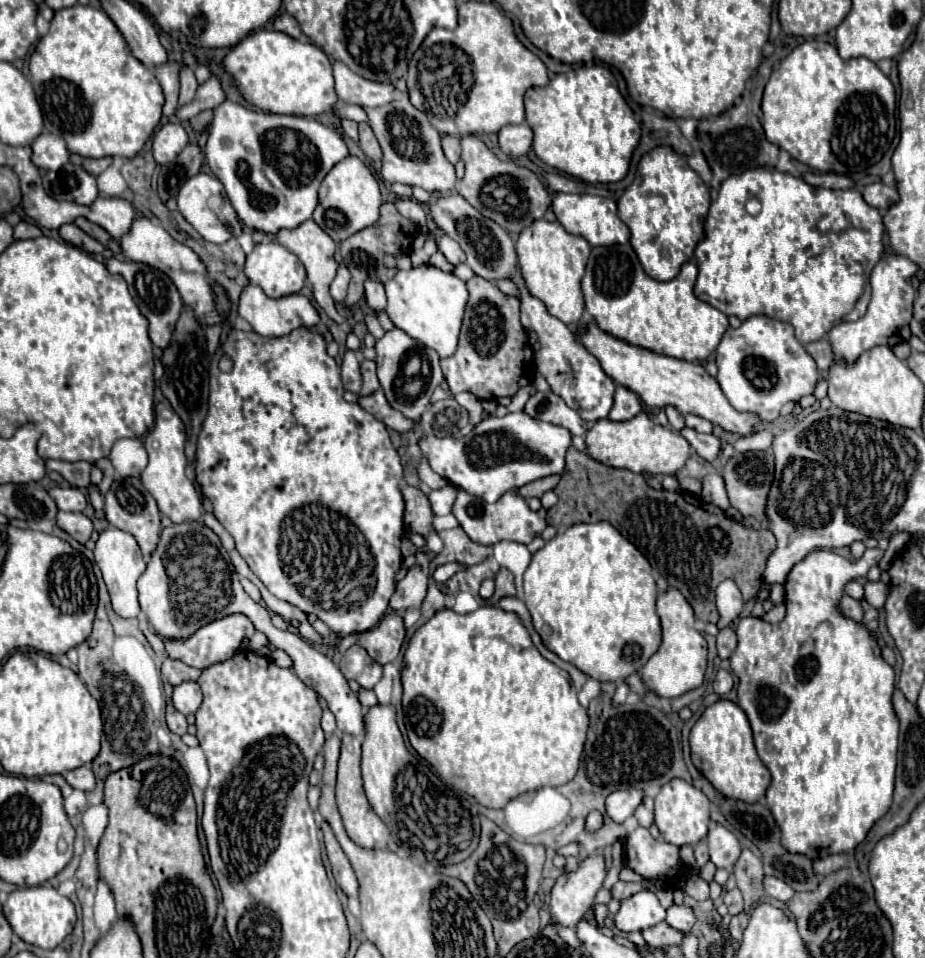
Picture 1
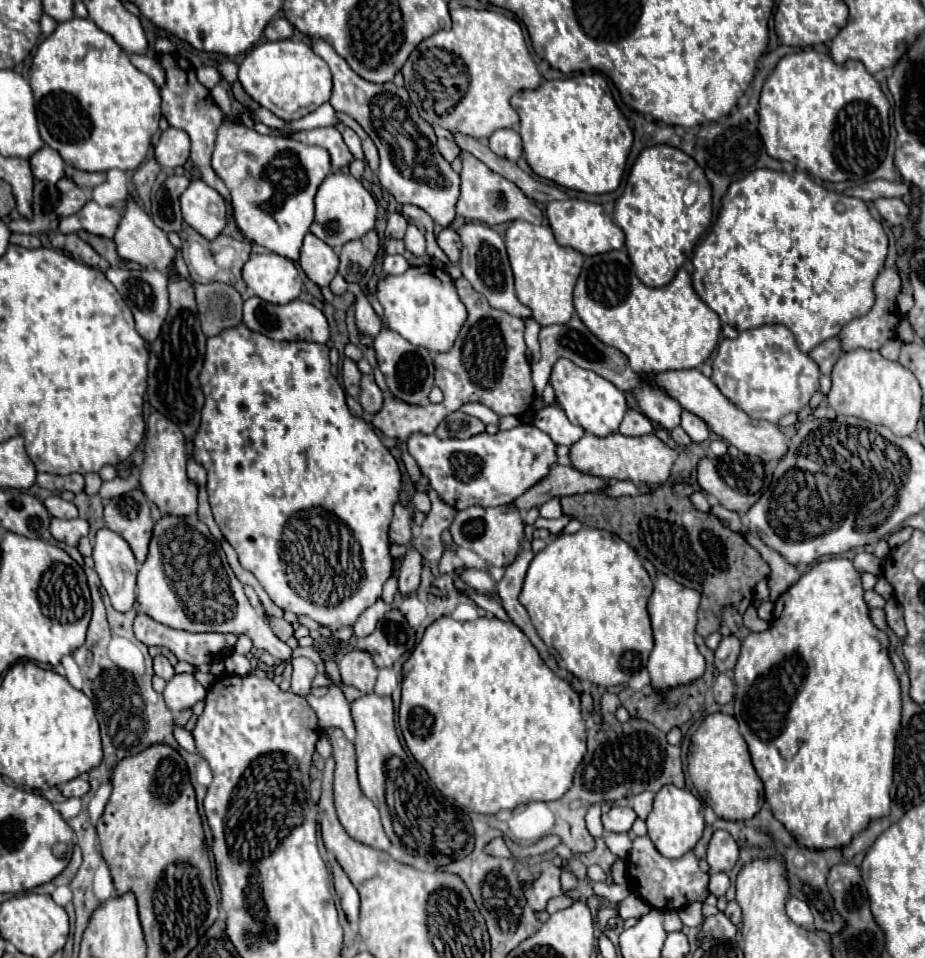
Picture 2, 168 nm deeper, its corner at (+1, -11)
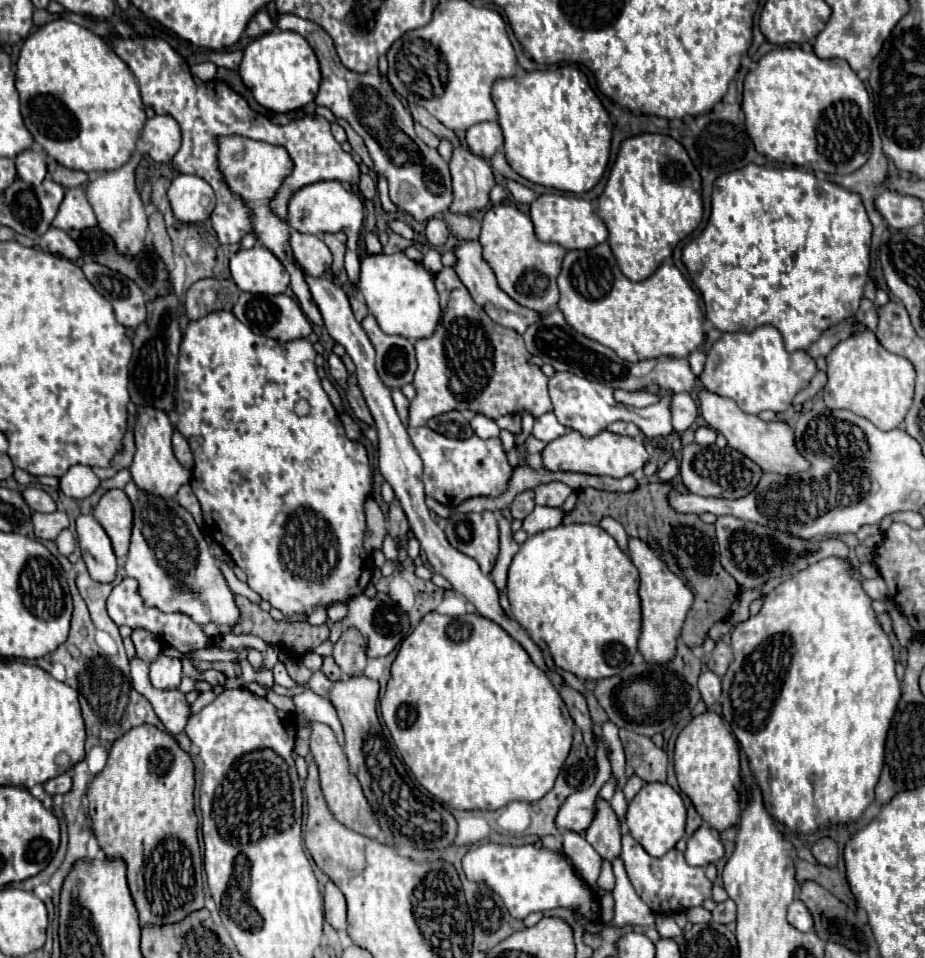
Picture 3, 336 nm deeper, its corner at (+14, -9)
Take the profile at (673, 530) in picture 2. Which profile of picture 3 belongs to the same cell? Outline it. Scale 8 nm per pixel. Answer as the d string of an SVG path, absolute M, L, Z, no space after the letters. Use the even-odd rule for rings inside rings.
M653 481L647 485L639 485L637 489L629 493L609 493L599 489L585 489L577 495L577 503L573 511L565 515L565 525L569 523L591 523L599 525L603 517L617 519L629 537L639 537L641 541L649 543L655 553L665 561L665 565L671 571L683 573L689 587L697 593L693 607L687 615L687 621L683 625L681 637L683 641L693 649L703 643L705 633L711 629L713 623L727 617L731 603L735 601L739 593L737 581L721 567L719 561L719 547L715 539L715 527L703 523L697 515L677 515L673 507L669 507L669 491L673 491L673 485L663 481Z

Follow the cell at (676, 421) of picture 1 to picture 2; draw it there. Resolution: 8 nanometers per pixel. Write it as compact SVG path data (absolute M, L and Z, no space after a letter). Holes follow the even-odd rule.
M574 315L574 317L572 317L568 323L564 323L564 325L548 325L548 327L542 327L538 339L540 339L540 347L542 347L542 359L532 365L532 379L534 379L534 387L536 387L536 395L538 395L538 397L542 395L542 389L546 387L546 383L550 381L550 367L552 367L560 357L564 357L564 359L576 363L578 367L588 369L588 371L594 371L596 375L600 375L600 377L604 377L606 381L614 383L620 391L632 393L632 397L636 399L640 411L642 411L650 421L658 423L660 427L664 427L664 429L670 431L670 429L674 429L674 427L680 425L680 413L682 413L680 403L678 403L674 397L670 397L662 387L658 387L658 385L650 379L650 375L646 375L646 373L634 373L632 367L630 367L630 363L628 363L628 357L626 357L622 351L618 351L618 349L614 349L614 347L608 347L608 345L604 345L598 337L594 337L594 335L586 329L586 325L580 321L578 315Z

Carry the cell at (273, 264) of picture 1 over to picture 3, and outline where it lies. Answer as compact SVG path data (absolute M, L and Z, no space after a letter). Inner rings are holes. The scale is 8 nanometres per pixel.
M263 245L239 249L231 257L231 277L241 291L279 295L289 285L289 273Z

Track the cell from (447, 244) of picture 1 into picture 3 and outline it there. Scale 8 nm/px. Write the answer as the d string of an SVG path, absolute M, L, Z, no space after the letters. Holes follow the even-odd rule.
M433 217L433 219L427 221L425 237L427 237L427 243L429 243L431 247L439 249L439 247L445 245L445 241L447 241L447 237L449 237L449 229L447 229L447 225L445 225L441 219L435 219L435 217Z

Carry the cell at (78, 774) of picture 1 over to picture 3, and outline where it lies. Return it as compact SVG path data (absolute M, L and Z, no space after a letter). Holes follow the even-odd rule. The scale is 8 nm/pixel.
M63 773L63 775L59 775L59 777L49 779L43 787L45 787L47 793L61 793L61 795L65 795L65 793L71 791L71 785L73 785L71 775L69 775L69 773Z

